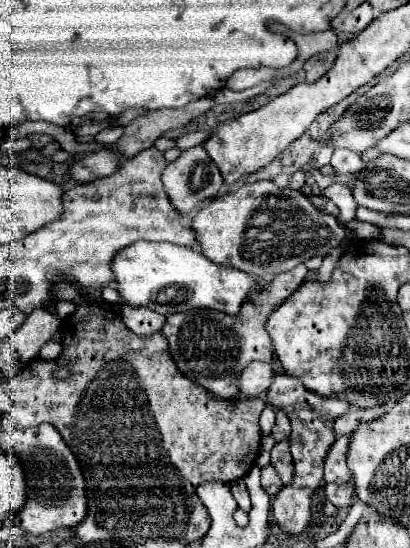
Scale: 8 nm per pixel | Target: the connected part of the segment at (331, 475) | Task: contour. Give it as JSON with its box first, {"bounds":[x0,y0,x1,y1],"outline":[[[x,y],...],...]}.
{"bounds":[324,434,352,482],"outline":[[[352,434],[350,436],[340,436],[334,442],[334,446],[330,448],[330,452],[326,456],[326,466],[324,466],[324,480],[326,482],[338,482],[338,480],[350,482],[352,480],[350,470],[346,466],[346,456],[348,456],[350,440],[352,440]]]}

